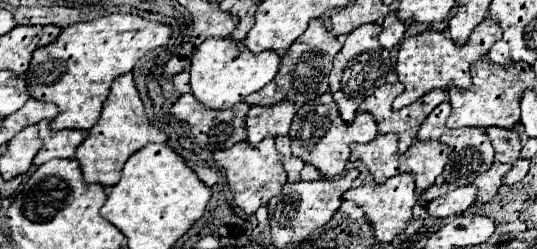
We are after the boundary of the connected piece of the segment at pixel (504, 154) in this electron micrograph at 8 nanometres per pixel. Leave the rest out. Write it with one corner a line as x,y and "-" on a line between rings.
488,127
486,135
490,137
494,149
496,149
496,161
508,163
516,167
520,163
520,135
514,129
502,129
502,127

